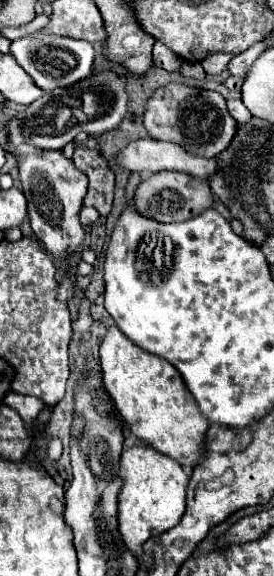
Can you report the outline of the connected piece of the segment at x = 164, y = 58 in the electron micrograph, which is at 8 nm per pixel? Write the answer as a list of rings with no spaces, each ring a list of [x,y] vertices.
[[[160,41],[154,43],[154,65],[156,67],[166,69],[166,71],[178,71],[180,63],[182,63],[182,59],[174,51],[164,47],[164,43],[160,43]]]

